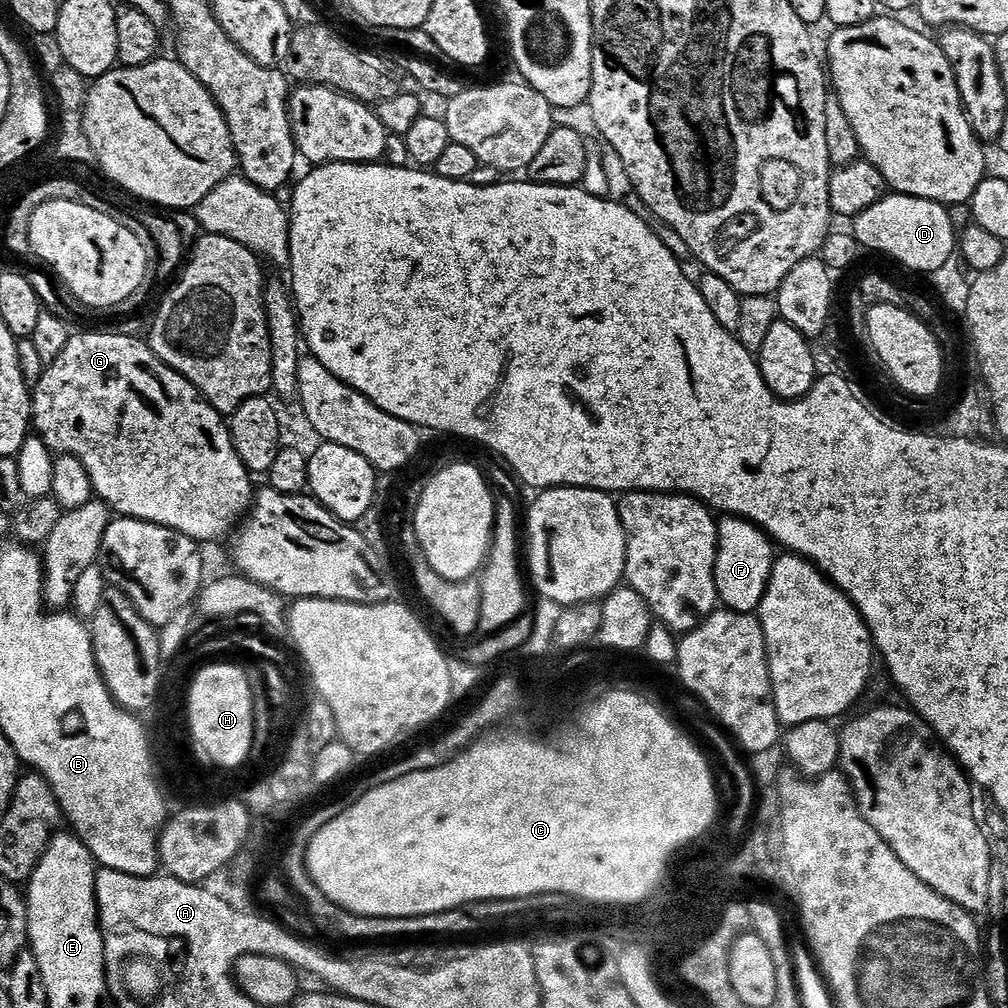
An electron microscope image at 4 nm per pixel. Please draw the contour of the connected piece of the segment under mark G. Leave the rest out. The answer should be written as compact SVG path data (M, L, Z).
M84 332L81 336L78 336L78 334L72 334L69 341L66 342L65 349L62 350L60 355L58 355L57 360L45 367L42 378L34 385L34 391L32 392L32 422L34 425L35 435L44 440L46 442L46 446L51 448L53 453L61 456L73 456L78 460L78 462L82 462L82 466L86 466L86 474L90 474L90 482L92 483L93 493L95 493L99 499L103 500L117 517L127 518L130 520L145 520L151 524L166 526L170 530L186 534L191 538L191 540L205 542L204 540L220 540L223 536L228 535L228 537L231 537L237 525L239 525L241 521L249 515L250 509L254 503L254 487L252 488L252 480L254 480L253 473L248 471L248 467L244 465L242 458L238 458L238 454L234 450L234 442L228 433L228 426L225 417L221 416L220 413L217 412L203 396L201 396L198 389L196 389L196 387L194 387L194 385L185 378L185 376L178 374L170 366L166 366L159 358L157 358L157 356L153 354L151 347L149 347L145 341L143 344L142 341L135 340L132 336L119 336L116 332Z

